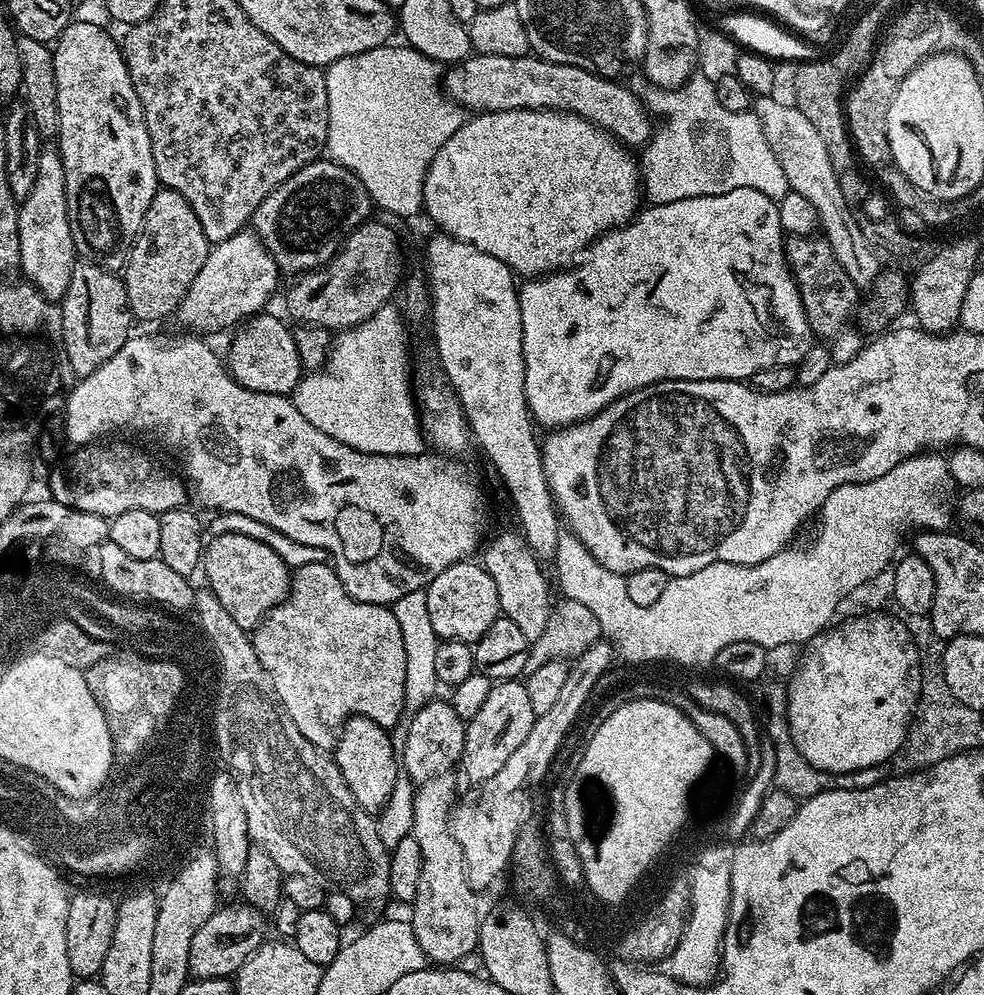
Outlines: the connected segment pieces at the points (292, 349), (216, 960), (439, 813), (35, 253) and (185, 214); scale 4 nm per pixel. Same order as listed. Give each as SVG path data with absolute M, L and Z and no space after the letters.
M257 314L251 317L235 333L237 336L233 338L232 345L228 348L228 356L226 355L226 367L243 388L288 396L296 391L302 379L296 337L291 327L288 329L278 317L268 315Z
M246 902L219 907L194 934L190 944L189 975L193 979L206 977L231 977L249 957L265 942L265 913Z
M452 772L440 774L430 782L419 785L415 789L414 822L412 835L422 850L422 874L418 878L418 894L414 894L410 905L410 921L414 935L421 946L422 954L428 962L436 966L456 966L461 963L463 956L477 951L480 943L480 921L482 908L476 905L478 892L472 888L465 872L462 847L452 833L452 810L458 799L456 780Z
M41 147L38 158L38 179L34 190L21 203L18 218L18 239L22 245L20 272L47 300L61 301L70 286L74 266L78 263L74 238L70 230L66 202L66 174L62 158L55 147Z
M157 187L144 215L143 229L132 243L132 251L128 253L122 272L128 309L133 317L137 321L171 317L190 290L194 278L198 278L209 247L202 222L198 222L198 214L194 214L190 202L174 190Z

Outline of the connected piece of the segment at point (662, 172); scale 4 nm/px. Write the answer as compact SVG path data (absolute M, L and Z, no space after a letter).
M692 75L681 88L648 86L642 92L645 108L658 121L659 127L639 157L642 196L649 205L678 202L682 198L717 196L739 188L753 188L779 202L790 191L778 159L770 150L766 136L754 111L735 112L718 106L716 85L711 79Z

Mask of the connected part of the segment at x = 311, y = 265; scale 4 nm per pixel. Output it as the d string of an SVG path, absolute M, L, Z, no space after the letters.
M321 158L311 160L275 188L258 206L250 224L281 273L303 274L327 266L344 239L373 215L372 207L372 195L353 172L331 158Z

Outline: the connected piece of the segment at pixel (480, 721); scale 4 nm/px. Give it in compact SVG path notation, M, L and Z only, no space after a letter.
M519 679L493 683L490 694L486 694L486 702L482 702L478 714L467 721L464 730L462 769L473 780L473 785L486 782L502 769L510 754L526 742L526 734L530 734L530 726L534 726L536 718L536 707L530 702L527 683Z

